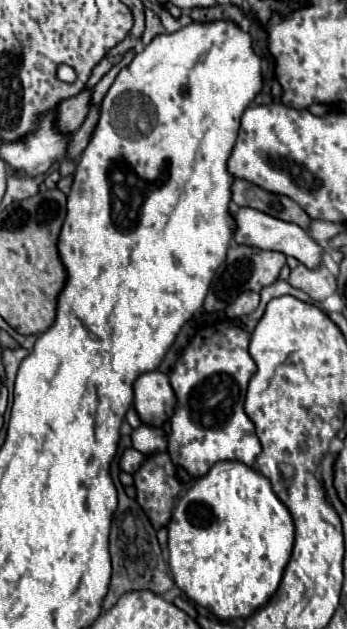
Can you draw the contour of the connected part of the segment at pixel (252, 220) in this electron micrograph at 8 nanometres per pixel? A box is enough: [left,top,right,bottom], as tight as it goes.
[233,208,323,270]

